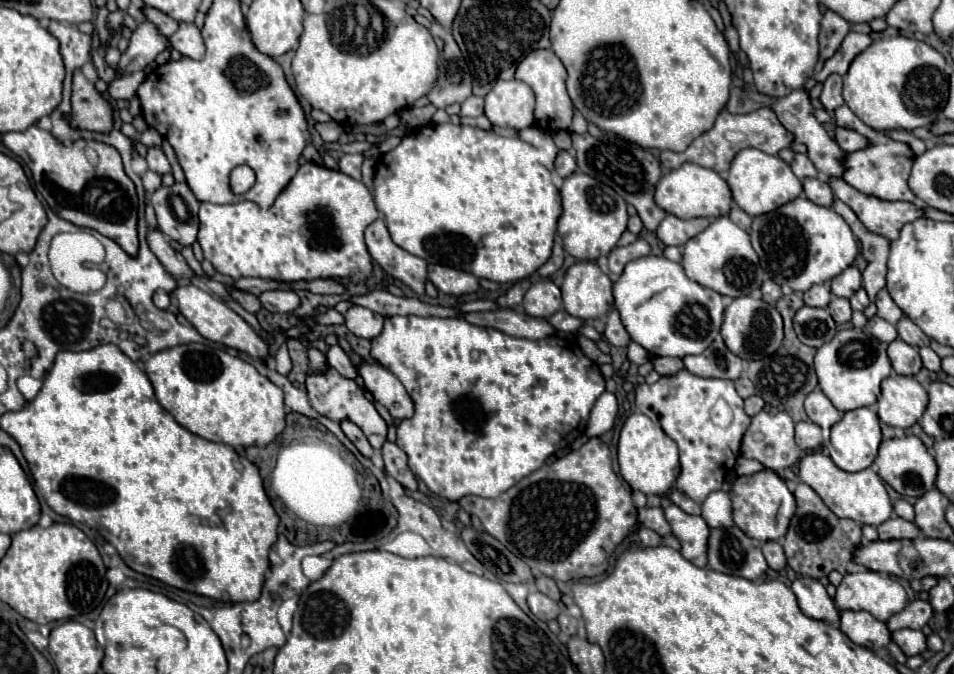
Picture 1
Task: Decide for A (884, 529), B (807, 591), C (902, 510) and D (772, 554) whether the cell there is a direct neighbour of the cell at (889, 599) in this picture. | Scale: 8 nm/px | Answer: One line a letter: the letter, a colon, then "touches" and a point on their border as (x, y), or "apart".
A: apart
B: touches (835, 604)
C: apart
D: apart

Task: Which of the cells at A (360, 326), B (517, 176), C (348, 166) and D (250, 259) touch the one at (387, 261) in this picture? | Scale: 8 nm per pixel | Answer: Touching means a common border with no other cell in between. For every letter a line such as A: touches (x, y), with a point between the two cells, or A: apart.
A: apart
B: touches (398, 245)
C: apart
D: touches (365, 242)

